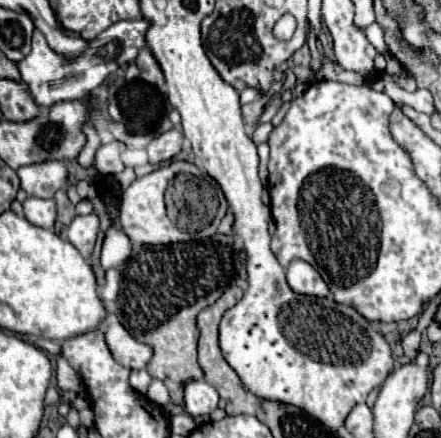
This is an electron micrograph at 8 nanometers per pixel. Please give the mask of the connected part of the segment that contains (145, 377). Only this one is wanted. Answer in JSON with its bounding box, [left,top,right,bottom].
[130,369,152,395]

